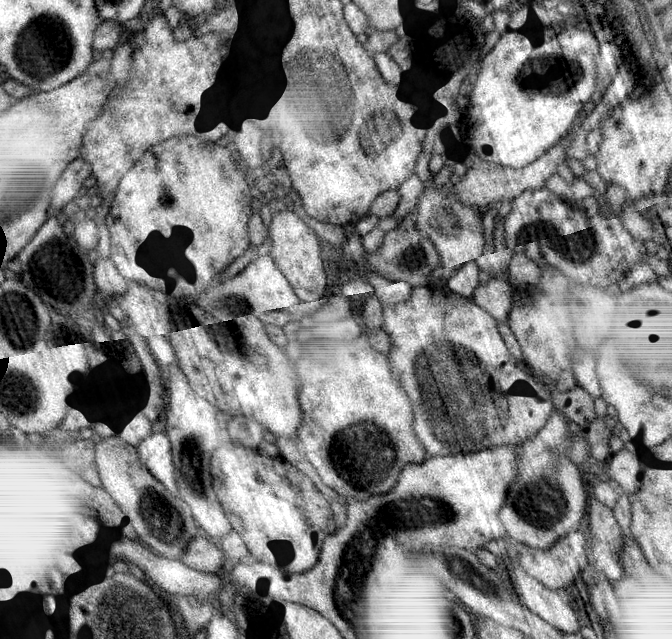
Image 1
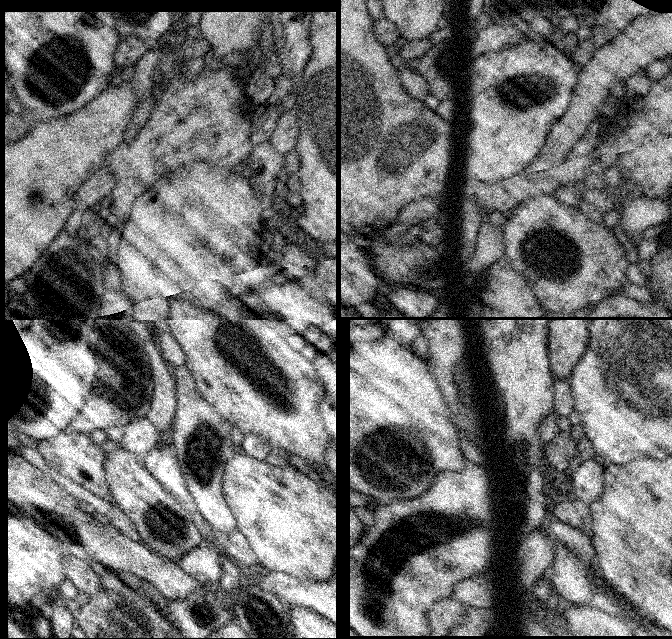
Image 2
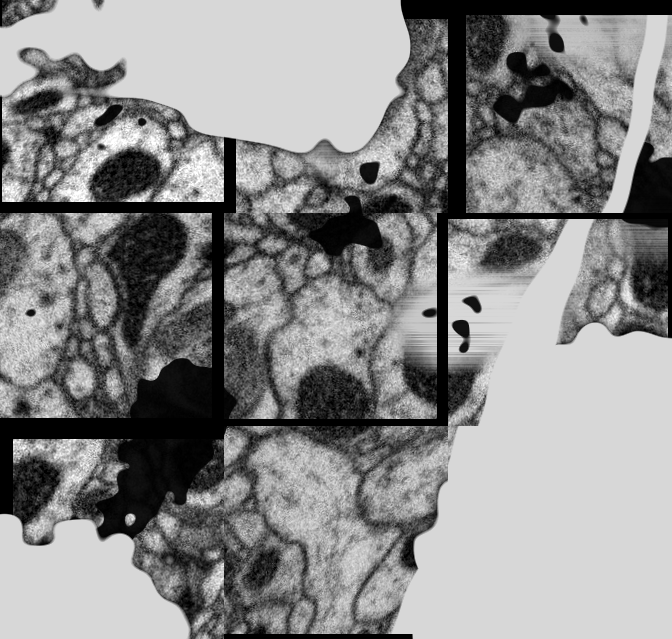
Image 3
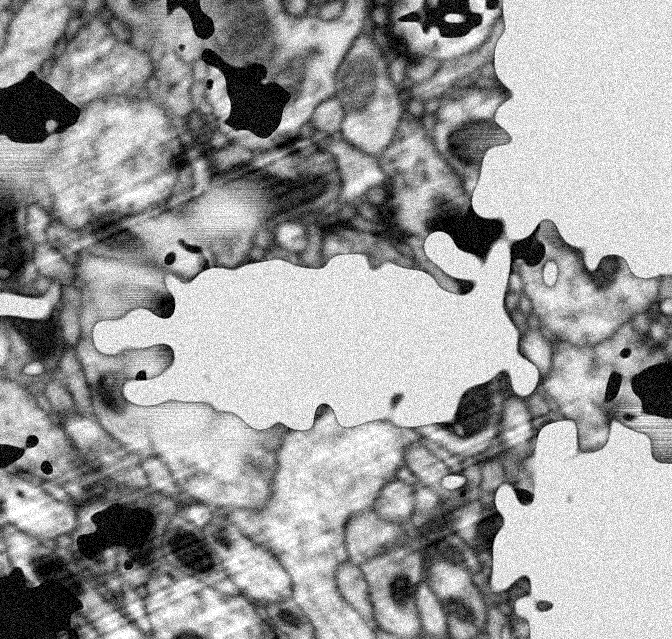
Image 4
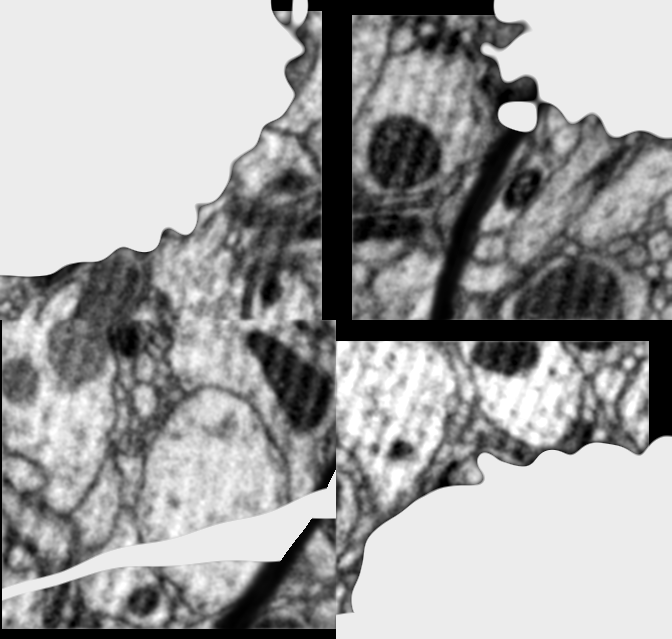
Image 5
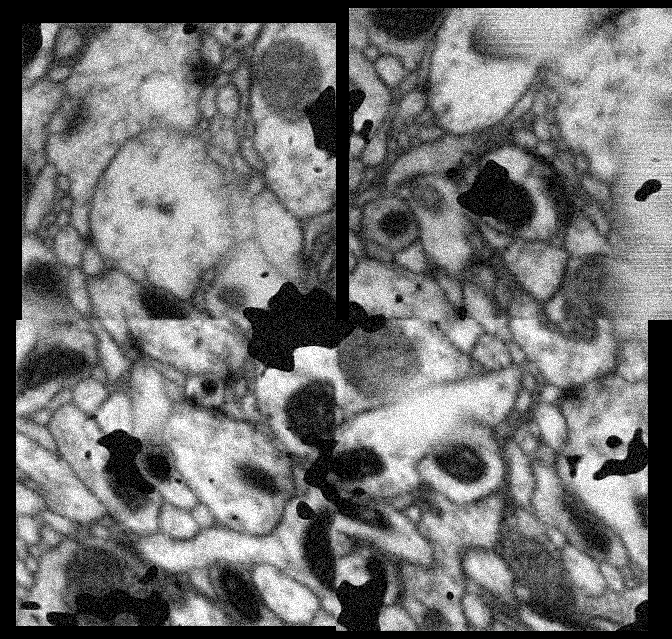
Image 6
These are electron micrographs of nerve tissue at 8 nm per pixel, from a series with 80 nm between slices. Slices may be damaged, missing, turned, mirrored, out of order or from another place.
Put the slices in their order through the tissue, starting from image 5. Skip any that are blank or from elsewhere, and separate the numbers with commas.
5, 6, 1, 2, 4, 3

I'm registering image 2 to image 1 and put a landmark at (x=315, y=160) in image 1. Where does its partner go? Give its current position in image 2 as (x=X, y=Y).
(x=330, y=186)

